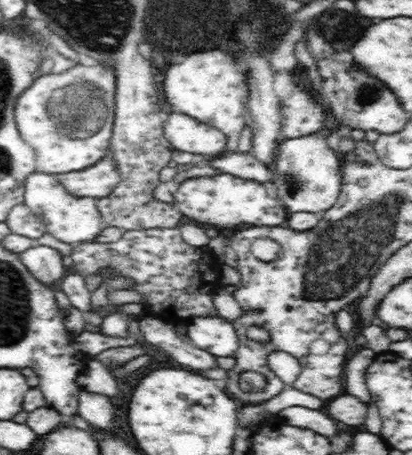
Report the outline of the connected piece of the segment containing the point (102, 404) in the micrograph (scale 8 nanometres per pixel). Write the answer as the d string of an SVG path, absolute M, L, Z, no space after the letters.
M82 389L77 397L76 413L96 427L113 430L111 403L113 401L110 398L107 399L107 396L89 393Z

